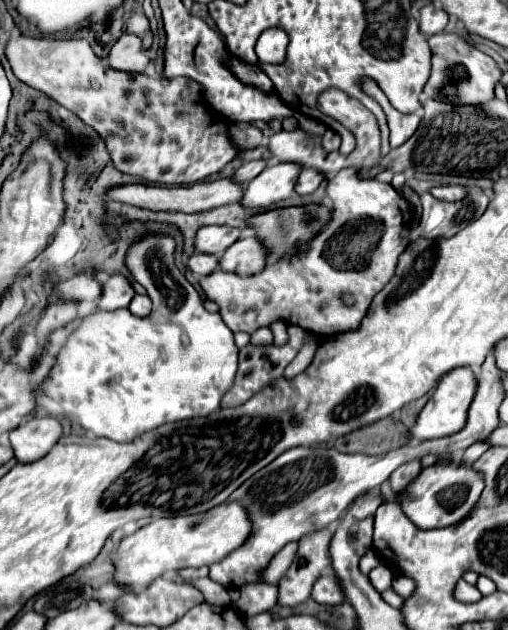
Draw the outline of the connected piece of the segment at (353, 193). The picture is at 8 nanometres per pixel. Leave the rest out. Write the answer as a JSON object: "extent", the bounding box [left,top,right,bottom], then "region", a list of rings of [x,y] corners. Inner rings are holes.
{"extent":[199,168,413,336],"region":[[[355,168],[341,170],[337,176],[333,176],[329,180],[327,194],[335,206],[335,222],[331,222],[331,226],[327,226],[327,230],[323,230],[323,234],[315,238],[315,242],[311,242],[311,250],[307,250],[303,258],[283,258],[283,262],[269,260],[265,270],[253,276],[237,276],[231,272],[215,270],[199,280],[201,290],[209,300],[219,304],[219,312],[225,324],[233,332],[243,330],[253,334],[257,328],[275,322],[275,318],[283,318],[287,324],[295,324],[323,336],[353,330],[365,316],[373,296],[391,280],[399,254],[411,242],[413,210],[411,206],[407,210],[407,200],[391,184],[383,184],[377,180],[361,180]],[[343,296],[351,296],[353,304],[345,304]]]}

